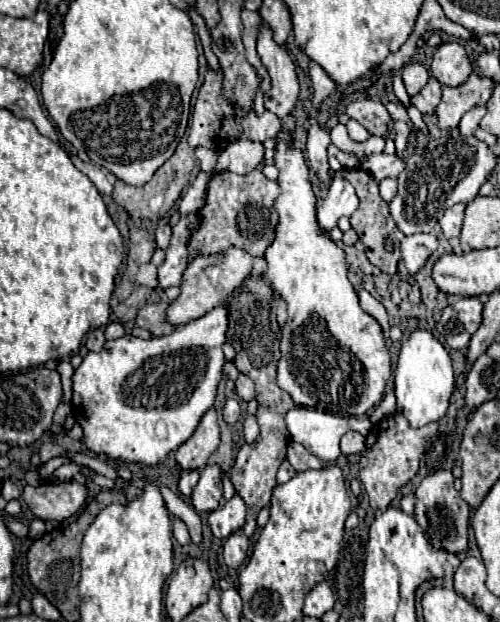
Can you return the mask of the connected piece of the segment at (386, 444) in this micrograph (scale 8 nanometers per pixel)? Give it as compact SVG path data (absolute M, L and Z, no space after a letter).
M395 412L383 422L375 424L367 434L367 450L361 452L359 462L359 478L367 490L369 502L373 508L385 510L391 500L397 496L397 490L407 484L419 470L419 462L425 454L425 444L435 434L435 426L423 426L423 428L411 428L403 412Z

